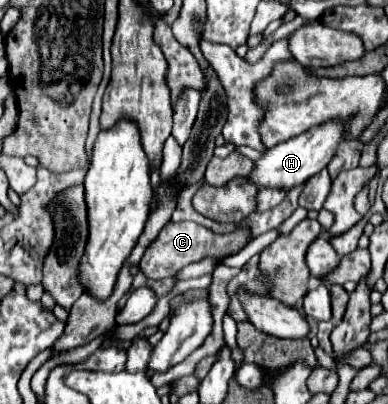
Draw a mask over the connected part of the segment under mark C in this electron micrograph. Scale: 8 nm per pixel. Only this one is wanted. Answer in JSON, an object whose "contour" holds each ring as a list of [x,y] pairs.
{"contour":[[[167,222],[163,230],[159,232],[159,238],[155,238],[149,248],[145,250],[139,268],[141,272],[151,278],[151,280],[163,280],[175,276],[183,266],[199,262],[203,258],[221,258],[221,256],[231,256],[243,250],[249,244],[251,236],[249,230],[235,230],[229,234],[215,234],[207,230],[205,226],[199,226],[195,222]]]}

